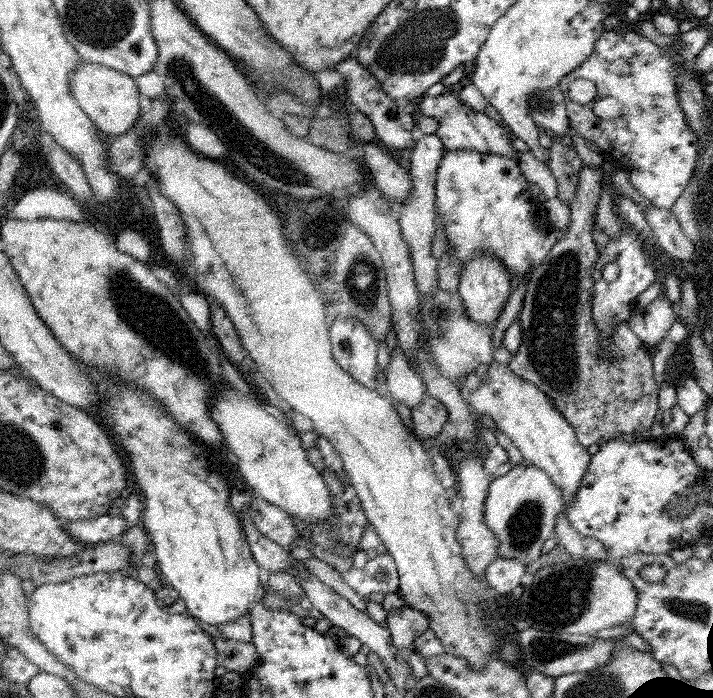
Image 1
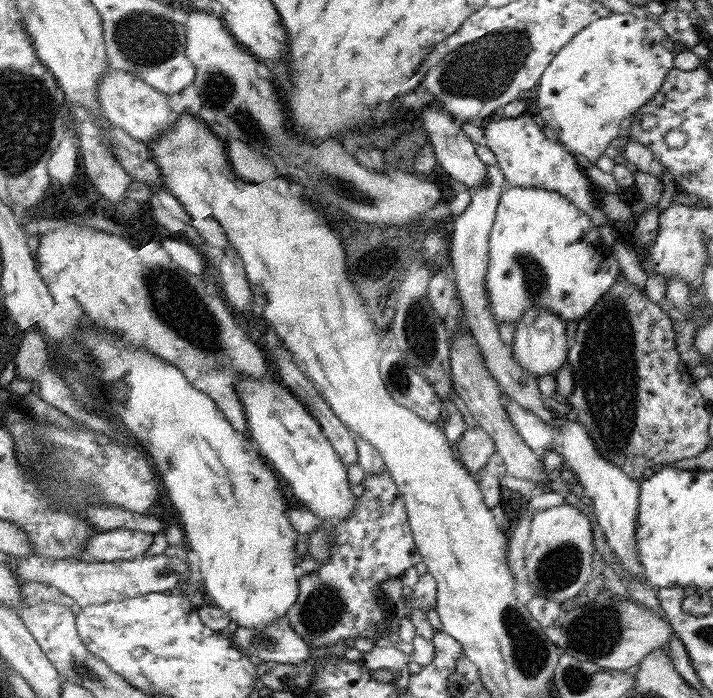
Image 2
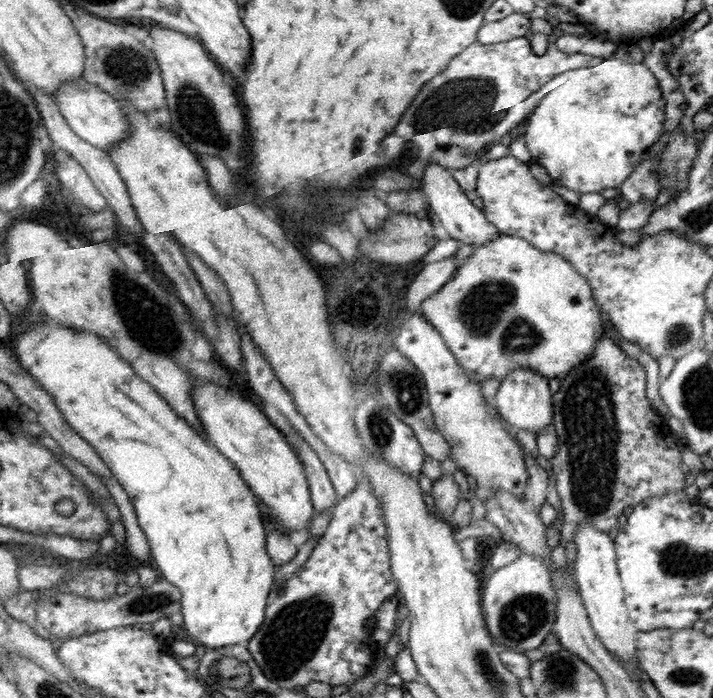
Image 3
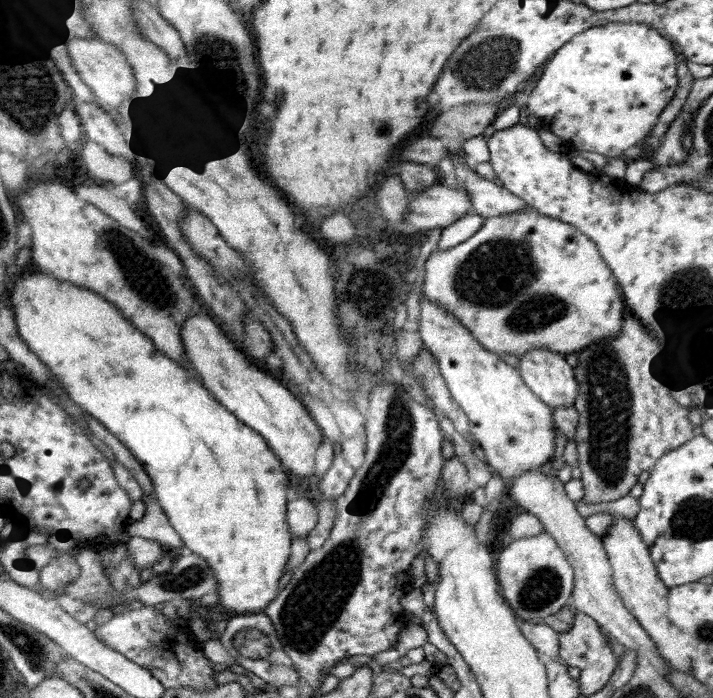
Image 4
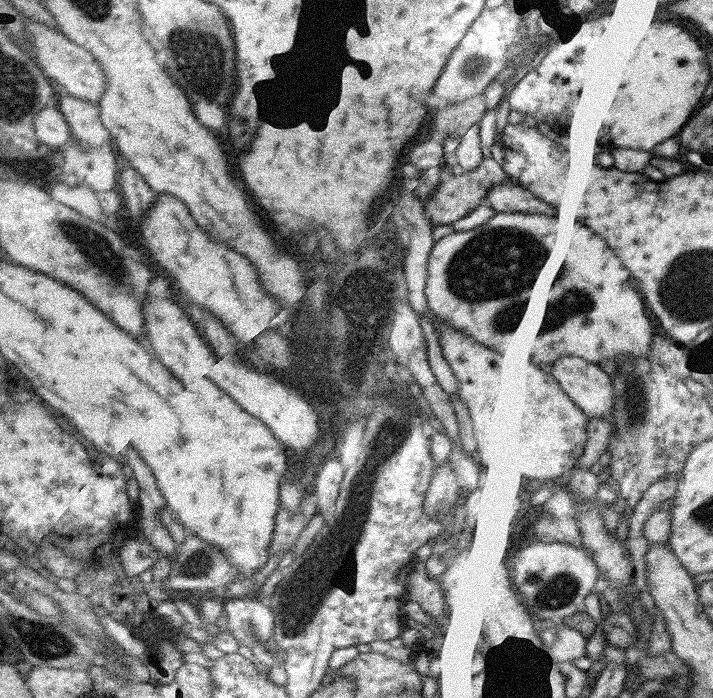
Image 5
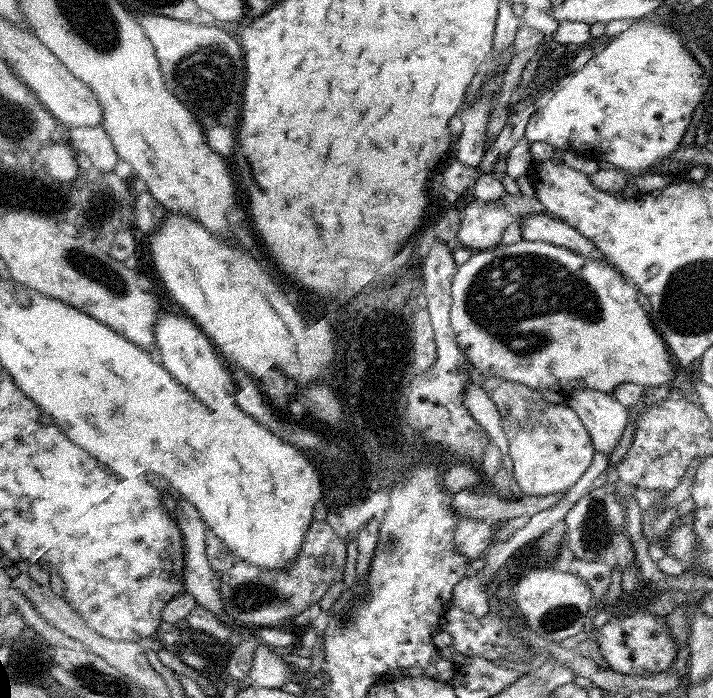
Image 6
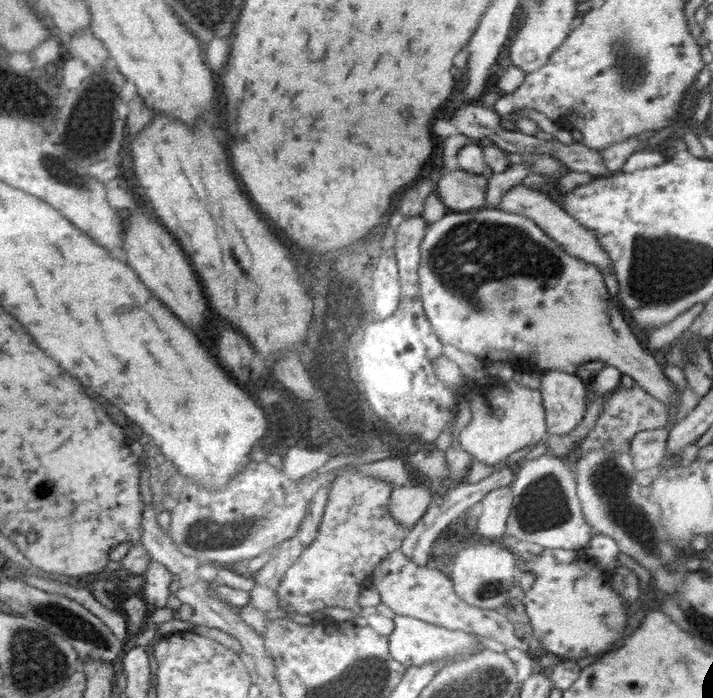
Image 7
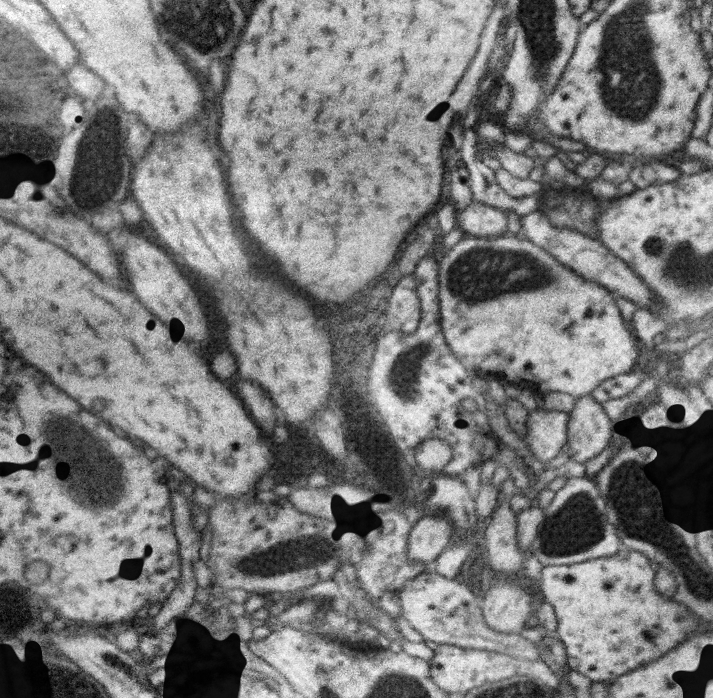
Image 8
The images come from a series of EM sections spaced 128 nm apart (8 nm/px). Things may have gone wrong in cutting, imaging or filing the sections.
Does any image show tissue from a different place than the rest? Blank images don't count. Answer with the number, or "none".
none

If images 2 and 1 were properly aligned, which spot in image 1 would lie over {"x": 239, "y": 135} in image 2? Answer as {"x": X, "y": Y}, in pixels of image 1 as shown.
{"x": 195, "y": 109}

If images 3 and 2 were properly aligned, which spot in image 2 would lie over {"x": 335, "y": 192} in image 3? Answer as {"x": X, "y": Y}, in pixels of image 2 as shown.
{"x": 351, "y": 158}

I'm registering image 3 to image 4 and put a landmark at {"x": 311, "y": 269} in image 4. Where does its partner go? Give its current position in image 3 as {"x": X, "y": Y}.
{"x": 300, "y": 298}

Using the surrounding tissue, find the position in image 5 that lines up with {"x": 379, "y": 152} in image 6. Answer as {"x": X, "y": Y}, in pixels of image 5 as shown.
{"x": 365, "y": 124}

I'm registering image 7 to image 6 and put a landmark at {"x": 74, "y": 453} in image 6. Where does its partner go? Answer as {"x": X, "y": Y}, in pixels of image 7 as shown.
{"x": 45, "y": 364}

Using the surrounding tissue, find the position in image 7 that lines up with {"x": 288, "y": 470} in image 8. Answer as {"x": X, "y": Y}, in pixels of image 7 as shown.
{"x": 264, "y": 437}

